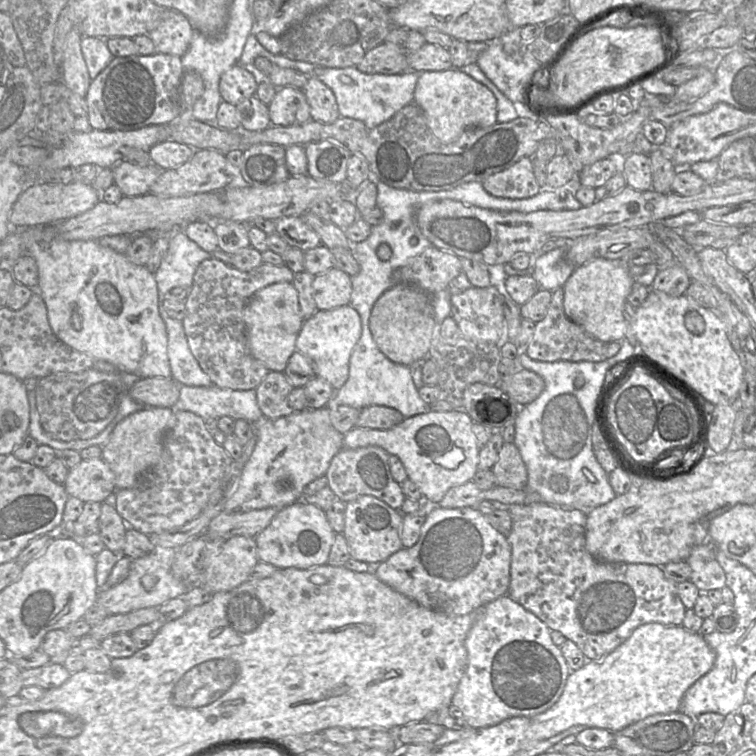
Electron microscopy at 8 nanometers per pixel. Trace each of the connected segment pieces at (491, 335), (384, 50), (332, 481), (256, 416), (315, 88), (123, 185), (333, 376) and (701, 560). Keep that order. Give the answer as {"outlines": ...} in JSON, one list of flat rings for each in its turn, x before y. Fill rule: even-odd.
{"outlines":[[[493,285,486,288,471,287,451,296,451,316,457,323,462,338,496,344,498,349,509,341,506,333,502,295]],[[386,43,368,51,356,68,365,74,396,75,407,71,406,56,400,50]],[[379,446,342,449,334,456,325,474,327,486,344,503,362,495,370,495,399,511,406,496,402,491,401,484,396,482,391,475,389,456,390,454]],[[215,385,180,387,180,395,172,407,174,411,189,411,202,419,229,416,255,423,263,416,256,399,256,391,232,390]],[[308,77,302,91,309,103,311,120,333,123,340,117,333,92,316,77]],[[120,161,111,169,114,184,125,197,148,194,153,183,164,171,153,163,147,166,139,166,124,161]],[[352,306,318,310,303,322,296,340,296,350,309,359,315,376,326,380,334,390,338,390,348,379,350,356,361,334,361,318]],[[710,542,695,546,686,562,691,568,689,581,701,592,722,589,726,586,726,575,715,557,715,547]]]}

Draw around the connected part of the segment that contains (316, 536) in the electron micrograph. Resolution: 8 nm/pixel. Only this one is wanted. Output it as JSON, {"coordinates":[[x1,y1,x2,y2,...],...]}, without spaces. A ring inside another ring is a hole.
{"coordinates":[[300,499,278,510,268,526,255,536,258,559,278,569,320,566,327,563,335,534,325,512]]}

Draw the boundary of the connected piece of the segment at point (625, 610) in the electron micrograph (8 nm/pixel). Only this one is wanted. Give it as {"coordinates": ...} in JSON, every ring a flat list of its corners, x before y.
{"coordinates":[[536,502,528,505,509,505,508,512,512,519,512,528,508,536,511,545,510,585,507,595,526,610,536,615,550,630,561,632,566,639,573,641,590,660,601,660,607,654,614,651,622,644,631,633,639,626,647,623,661,623,666,626,680,626,683,623,686,607,680,599,677,584,667,579,663,569,657,565,644,563,607,563,596,560,585,547,585,532,587,514,574,508,561,508,544,502]]}

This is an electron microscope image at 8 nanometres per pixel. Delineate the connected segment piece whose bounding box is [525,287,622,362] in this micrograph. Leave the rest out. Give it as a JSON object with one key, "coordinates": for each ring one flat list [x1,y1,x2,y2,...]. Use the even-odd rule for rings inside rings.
{"coordinates":[[559,287,552,292,552,299,545,317,535,323,532,339,525,349,525,353,535,361,555,362,602,362,614,357,621,349,622,340,603,342,585,331,583,327,569,319,564,310,564,287]]}

